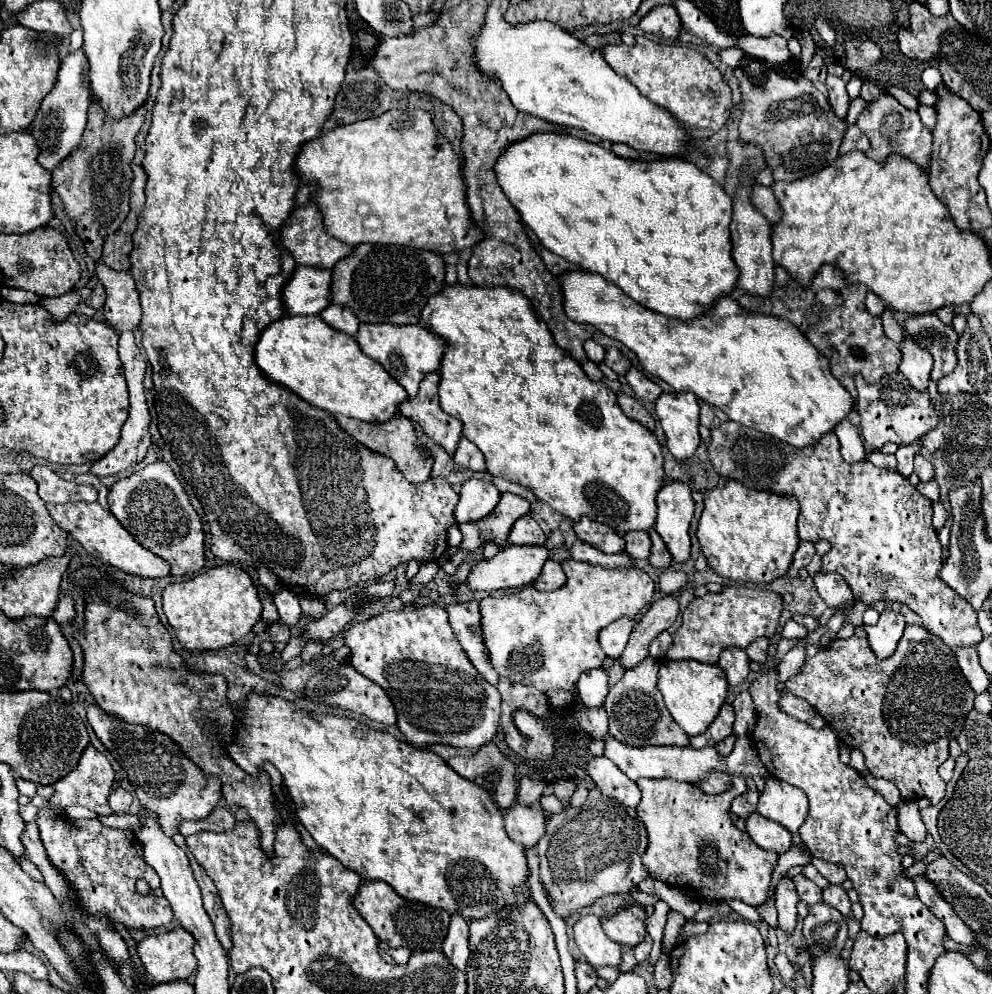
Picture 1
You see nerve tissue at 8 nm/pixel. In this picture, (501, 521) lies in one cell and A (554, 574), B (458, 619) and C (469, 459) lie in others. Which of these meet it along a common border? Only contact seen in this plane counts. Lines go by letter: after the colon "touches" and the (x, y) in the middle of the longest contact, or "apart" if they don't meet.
A: apart
B: apart
C: apart

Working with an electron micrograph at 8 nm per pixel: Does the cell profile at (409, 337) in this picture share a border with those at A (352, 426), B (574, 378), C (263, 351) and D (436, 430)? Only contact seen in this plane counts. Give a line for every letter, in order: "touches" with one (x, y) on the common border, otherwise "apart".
A: apart
B: touches (438, 337)
C: touches (381, 366)
D: touches (420, 384)

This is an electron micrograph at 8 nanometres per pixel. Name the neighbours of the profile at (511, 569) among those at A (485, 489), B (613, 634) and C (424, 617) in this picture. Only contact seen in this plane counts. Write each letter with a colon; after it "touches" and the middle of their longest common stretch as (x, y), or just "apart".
A: apart
B: apart
C: apart

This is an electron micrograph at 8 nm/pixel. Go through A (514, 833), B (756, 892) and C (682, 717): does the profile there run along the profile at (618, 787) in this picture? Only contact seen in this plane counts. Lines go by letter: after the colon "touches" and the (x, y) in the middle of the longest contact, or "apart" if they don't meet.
A: apart
B: touches (640, 793)
C: apart

